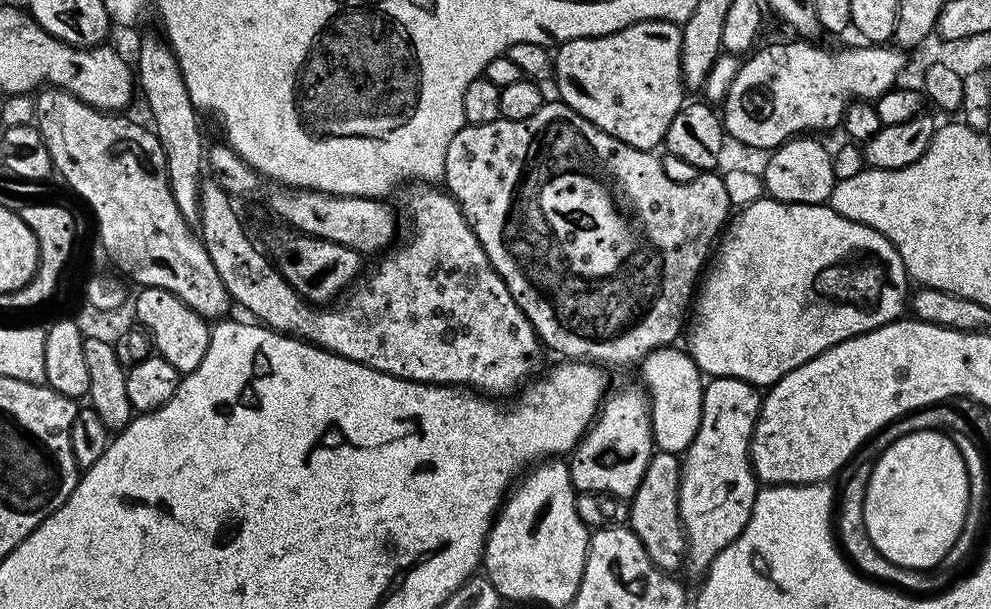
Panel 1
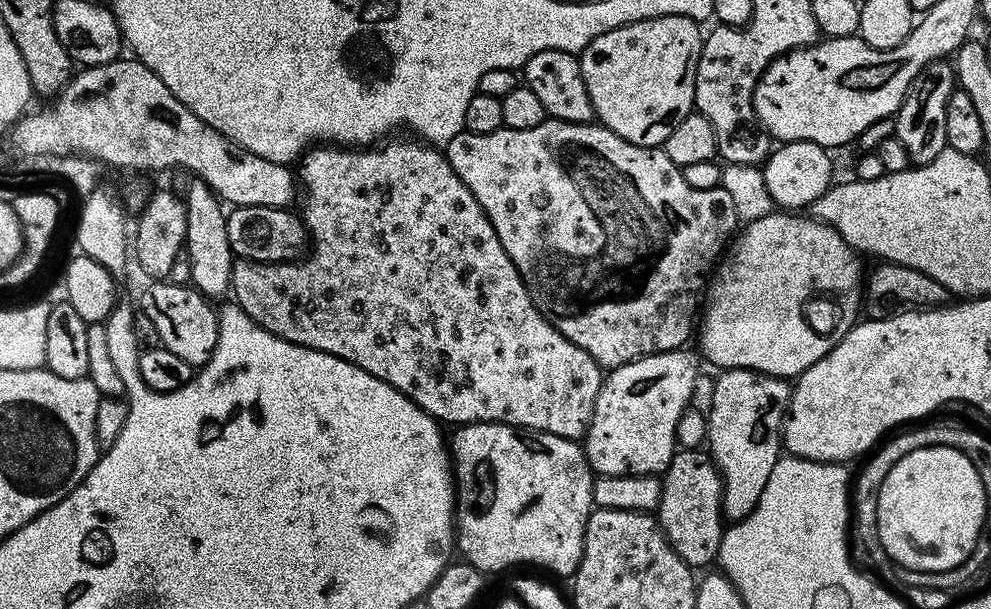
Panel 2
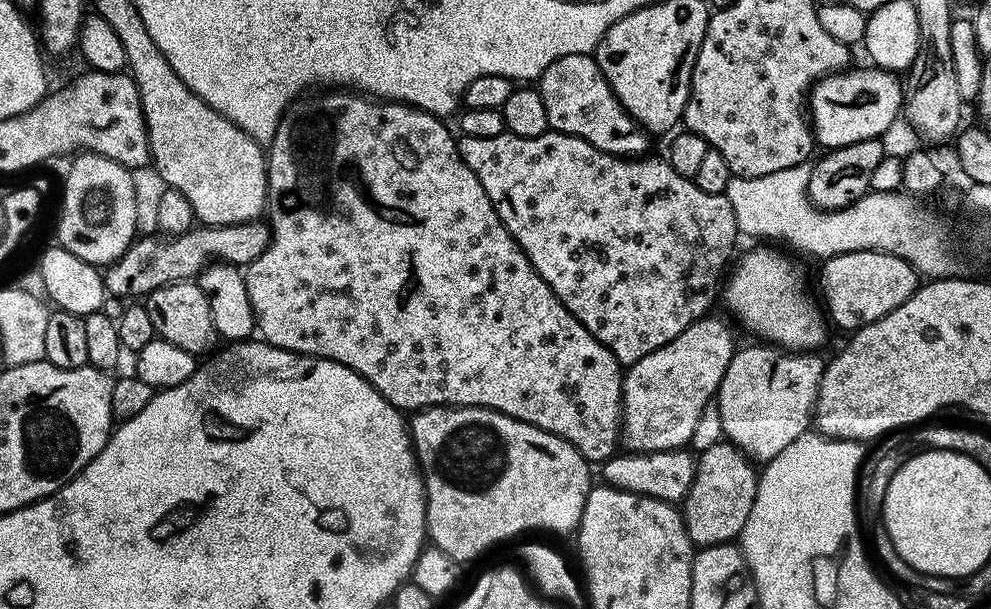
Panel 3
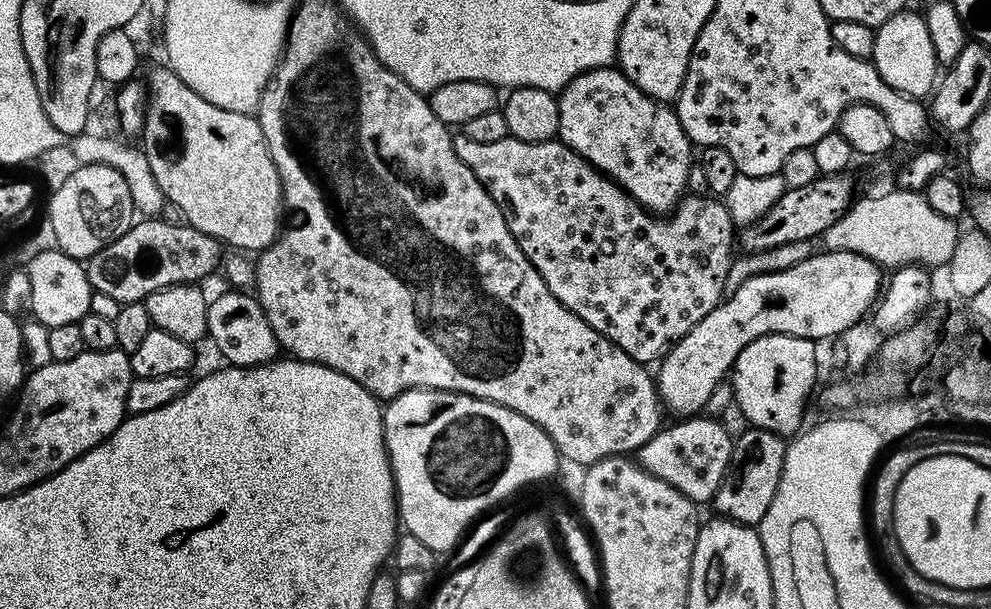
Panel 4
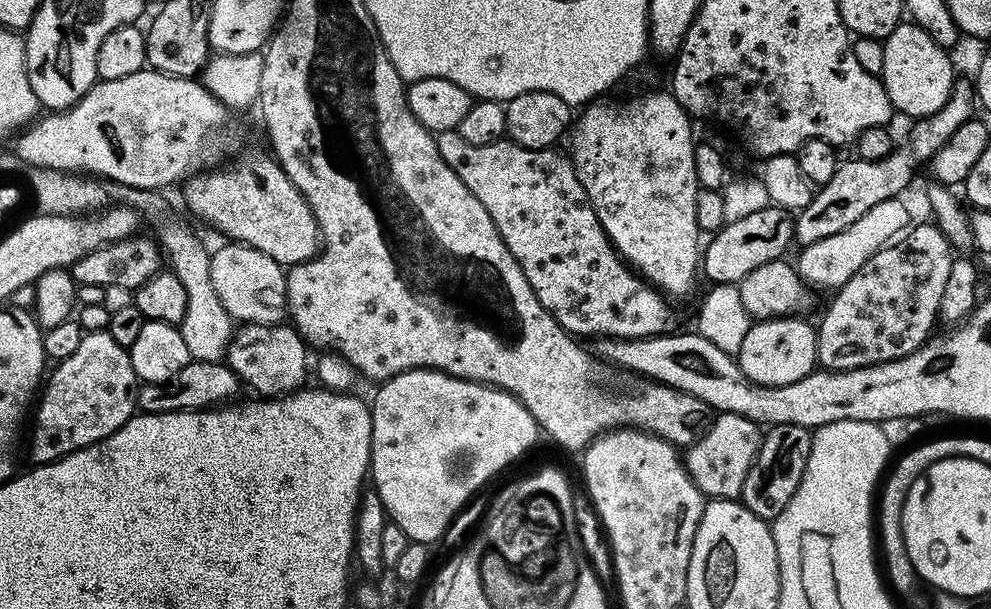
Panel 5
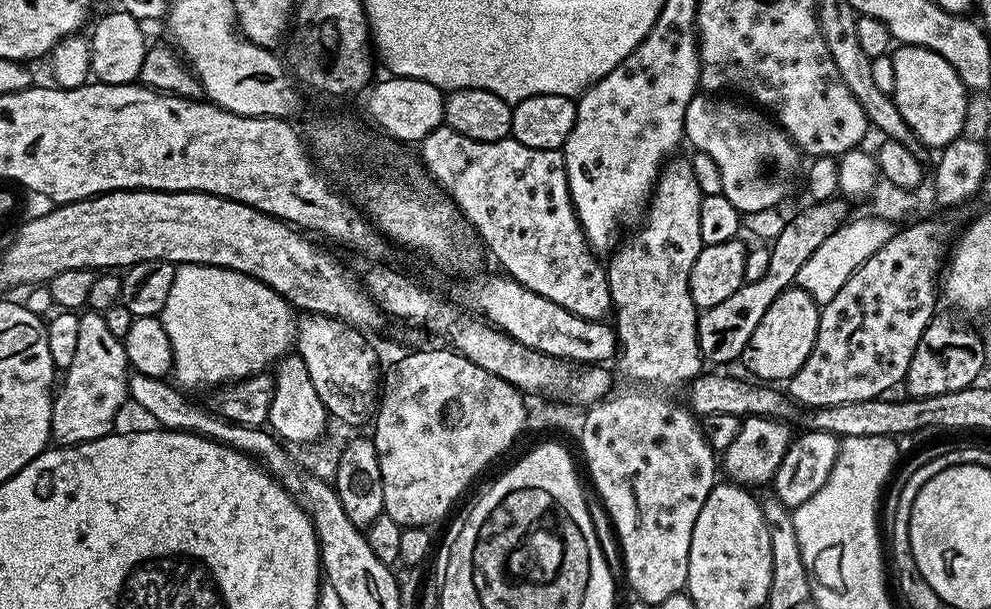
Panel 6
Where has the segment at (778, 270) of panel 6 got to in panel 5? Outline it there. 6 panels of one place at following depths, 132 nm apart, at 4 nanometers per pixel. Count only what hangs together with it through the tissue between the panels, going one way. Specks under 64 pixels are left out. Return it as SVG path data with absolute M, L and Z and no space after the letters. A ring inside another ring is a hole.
M957 79L952 86L952 96L938 110L930 116L915 121L912 133L904 145L893 147L892 152L881 160L844 160L836 168L832 178L825 184L819 185L818 191L813 195L812 201L799 210L795 217L796 230L794 240L797 245L813 244L818 238L830 238L830 234L838 234L838 230L846 230L853 222L858 222L866 210L878 206L878 202L895 200L903 193L912 180L918 176L916 167L919 164L927 165L960 126L973 119L972 104L974 108L974 88L971 83Z

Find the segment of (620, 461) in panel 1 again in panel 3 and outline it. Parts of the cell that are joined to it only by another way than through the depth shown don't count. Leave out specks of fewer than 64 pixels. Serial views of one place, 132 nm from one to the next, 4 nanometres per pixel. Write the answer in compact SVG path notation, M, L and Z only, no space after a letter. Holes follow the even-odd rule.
M705 314L695 320L678 338L666 346L646 354L638 362L627 365L623 373L624 386L620 390L622 405L622 444L630 452L653 452L654 450L674 450L691 445L692 435L704 416L704 407L713 403L716 391L720 389L726 366L730 366L732 353L737 351L738 343L732 337L733 325L719 320L713 314Z

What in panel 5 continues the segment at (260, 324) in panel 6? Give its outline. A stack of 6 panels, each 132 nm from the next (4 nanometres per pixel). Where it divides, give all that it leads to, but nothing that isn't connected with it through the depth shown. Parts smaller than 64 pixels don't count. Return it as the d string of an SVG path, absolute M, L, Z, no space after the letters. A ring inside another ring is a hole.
M176 224L170 225L165 230L162 248L167 255L168 252L172 255L171 271L175 272L178 278L182 278L182 286L186 286L186 294L188 295L186 314L178 327L182 338L186 338L186 346L190 346L193 360L223 361L228 350L228 341L232 339L234 320L228 316L227 310L223 308L222 302L215 296L214 288L211 285L208 264L209 249L204 249L196 241L196 236L190 229L179 228Z

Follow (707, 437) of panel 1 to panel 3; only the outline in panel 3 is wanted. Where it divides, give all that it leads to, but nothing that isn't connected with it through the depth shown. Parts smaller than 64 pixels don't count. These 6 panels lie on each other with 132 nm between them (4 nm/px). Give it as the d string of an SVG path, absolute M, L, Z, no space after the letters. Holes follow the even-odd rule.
M760 342L757 348L744 348L732 353L730 366L726 366L726 374L720 383L720 389L714 397L714 409L720 415L720 428L725 432L727 443L747 454L753 462L767 462L774 459L794 438L809 431L814 420L816 395L822 382L825 357L820 357L815 351L789 352L786 348L769 346Z

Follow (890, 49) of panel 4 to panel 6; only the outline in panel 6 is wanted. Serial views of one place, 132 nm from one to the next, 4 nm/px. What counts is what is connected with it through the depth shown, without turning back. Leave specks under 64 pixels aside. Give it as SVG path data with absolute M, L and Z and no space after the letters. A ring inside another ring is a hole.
M900 44L891 53L891 58L894 62L892 101L898 106L902 118L906 118L912 133L924 143L925 149L941 150L952 140L960 138L965 131L964 119L968 116L970 96L954 66L950 66L942 54L934 54L934 50L913 44Z

